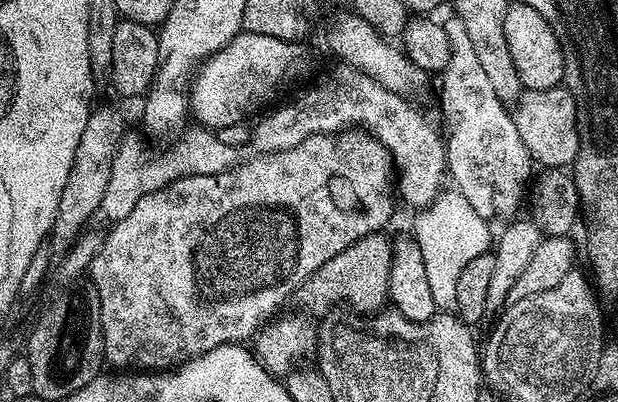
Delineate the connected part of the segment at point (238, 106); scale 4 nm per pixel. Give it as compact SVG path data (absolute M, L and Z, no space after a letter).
M244 31L237 34L208 60L201 63L190 84L192 118L205 128L219 130L242 124L249 113L271 102L283 89L299 80L309 67L309 55L302 42L285 41L269 35Z

